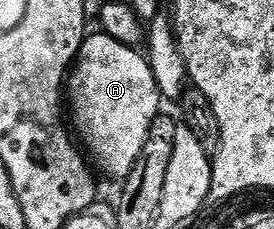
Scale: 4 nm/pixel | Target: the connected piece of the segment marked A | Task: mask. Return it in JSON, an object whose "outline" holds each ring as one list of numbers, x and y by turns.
{"outline":[[101,31,83,39,71,68,66,87,68,115,74,118,73,130,82,138,81,146,95,164,99,163,115,181,126,178,144,149,152,121,160,114,164,96,151,71,149,60,137,48,128,47]]}

